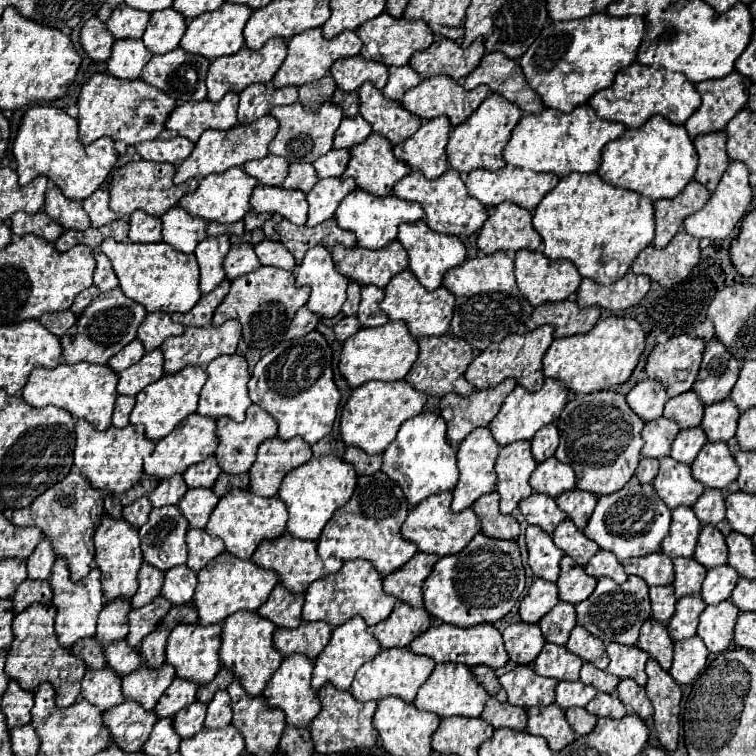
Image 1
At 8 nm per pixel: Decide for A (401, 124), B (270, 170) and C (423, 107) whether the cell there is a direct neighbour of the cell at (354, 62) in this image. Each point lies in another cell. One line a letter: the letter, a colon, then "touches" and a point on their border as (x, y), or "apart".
A: touches (372, 83)
B: apart
C: apart

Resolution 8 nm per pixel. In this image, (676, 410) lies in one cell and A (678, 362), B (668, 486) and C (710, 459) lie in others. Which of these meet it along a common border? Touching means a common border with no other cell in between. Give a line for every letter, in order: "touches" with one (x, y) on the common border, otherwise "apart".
A: touches (680, 393)
B: apart
C: apart

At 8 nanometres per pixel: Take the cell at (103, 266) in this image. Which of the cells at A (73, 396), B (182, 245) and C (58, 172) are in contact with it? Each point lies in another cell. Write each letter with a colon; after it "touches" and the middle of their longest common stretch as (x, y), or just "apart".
A: apart
B: apart
C: apart

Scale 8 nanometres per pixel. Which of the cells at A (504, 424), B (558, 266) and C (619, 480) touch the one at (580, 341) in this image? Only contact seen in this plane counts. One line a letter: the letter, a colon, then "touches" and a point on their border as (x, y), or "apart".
A: touches (559, 380)
B: apart
C: touches (593, 391)

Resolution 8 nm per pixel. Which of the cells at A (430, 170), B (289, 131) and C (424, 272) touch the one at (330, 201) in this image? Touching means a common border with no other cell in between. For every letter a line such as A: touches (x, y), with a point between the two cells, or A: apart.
A: apart
B: apart
C: apart

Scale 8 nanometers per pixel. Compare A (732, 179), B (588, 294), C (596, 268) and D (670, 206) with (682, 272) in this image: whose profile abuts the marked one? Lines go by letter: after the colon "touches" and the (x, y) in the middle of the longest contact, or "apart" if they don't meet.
A: touches (690, 234)
B: touches (642, 274)
C: touches (638, 254)
D: touches (668, 242)

